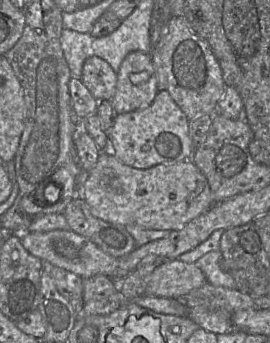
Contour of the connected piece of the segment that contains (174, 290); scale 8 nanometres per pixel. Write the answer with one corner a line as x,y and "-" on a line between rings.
174,259
153,271
142,296
177,299
205,283
205,275
194,263

